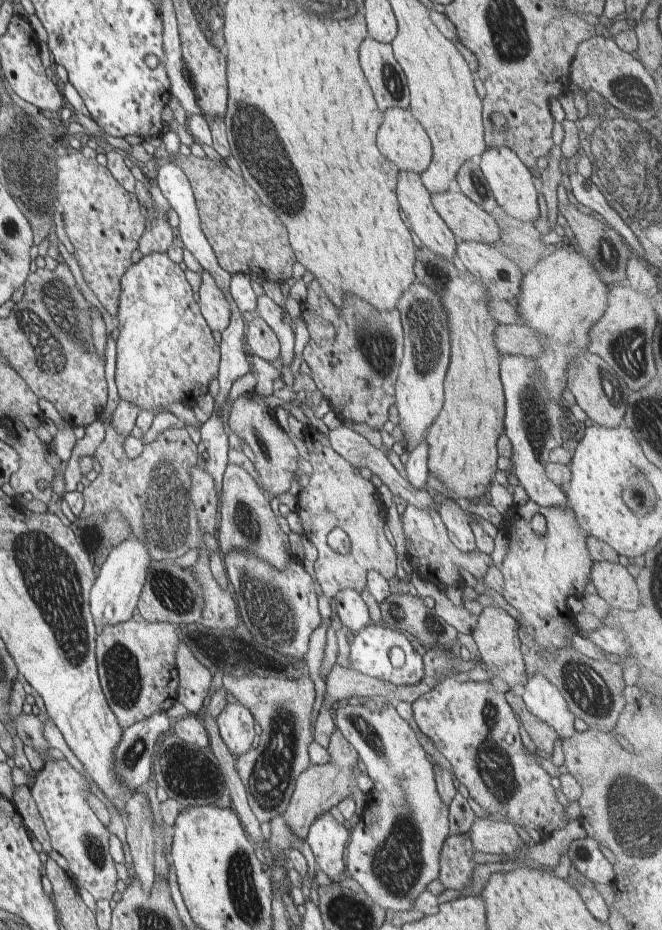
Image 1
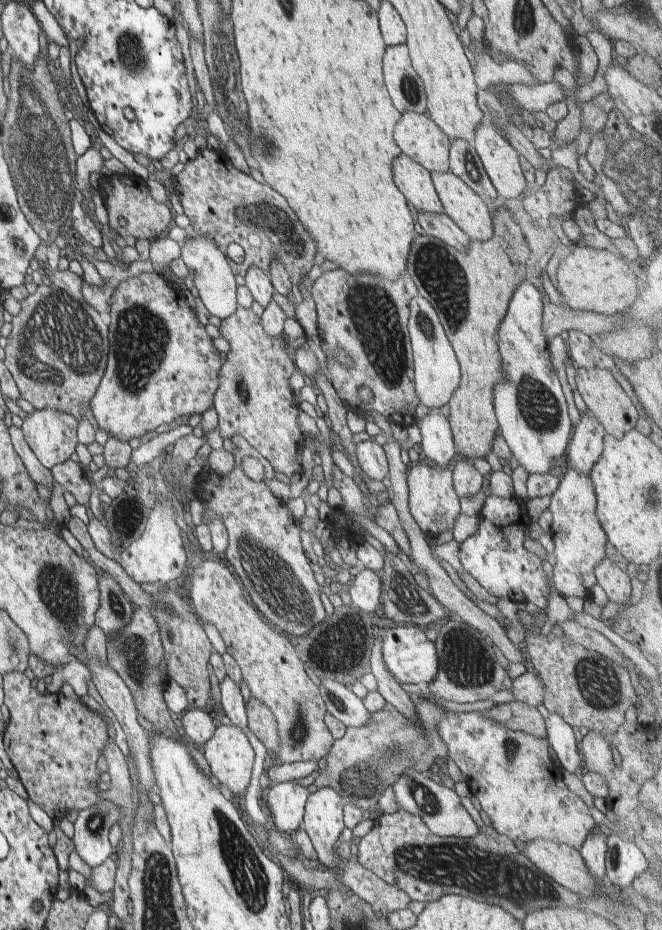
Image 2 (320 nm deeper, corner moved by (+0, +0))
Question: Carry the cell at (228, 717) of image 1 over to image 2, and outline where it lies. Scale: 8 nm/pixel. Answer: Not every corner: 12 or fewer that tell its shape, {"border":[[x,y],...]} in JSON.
{"border":[[218,724],[203,755],[215,784],[239,802],[254,750],[236,726]]}

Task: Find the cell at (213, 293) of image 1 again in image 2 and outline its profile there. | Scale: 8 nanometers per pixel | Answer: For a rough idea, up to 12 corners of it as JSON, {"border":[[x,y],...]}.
{"border":[[194,234],[181,258],[210,315],[238,305],[230,259]]}

